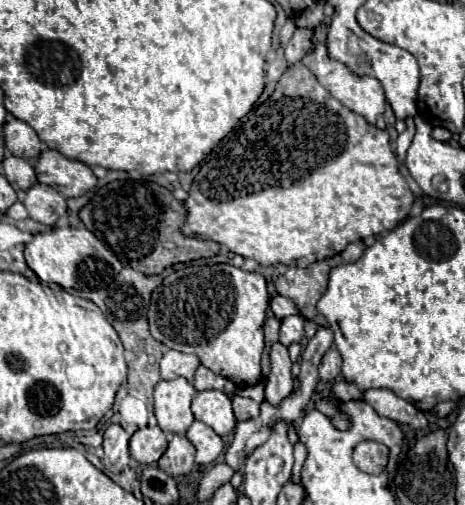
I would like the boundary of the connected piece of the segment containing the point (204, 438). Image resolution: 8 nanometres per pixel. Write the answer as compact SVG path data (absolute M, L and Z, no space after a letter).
M194 421L186 433L186 437L196 447L196 463L198 465L210 465L224 449L224 443L220 435L204 425L202 421Z

